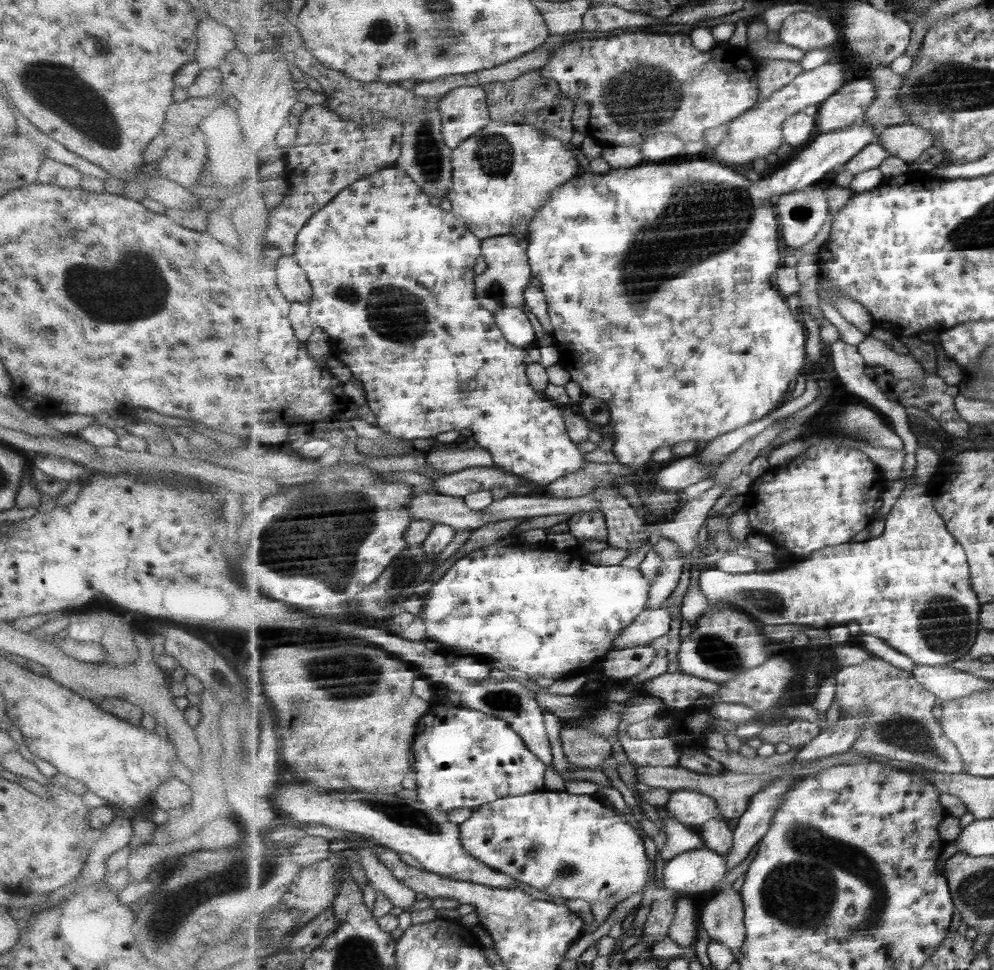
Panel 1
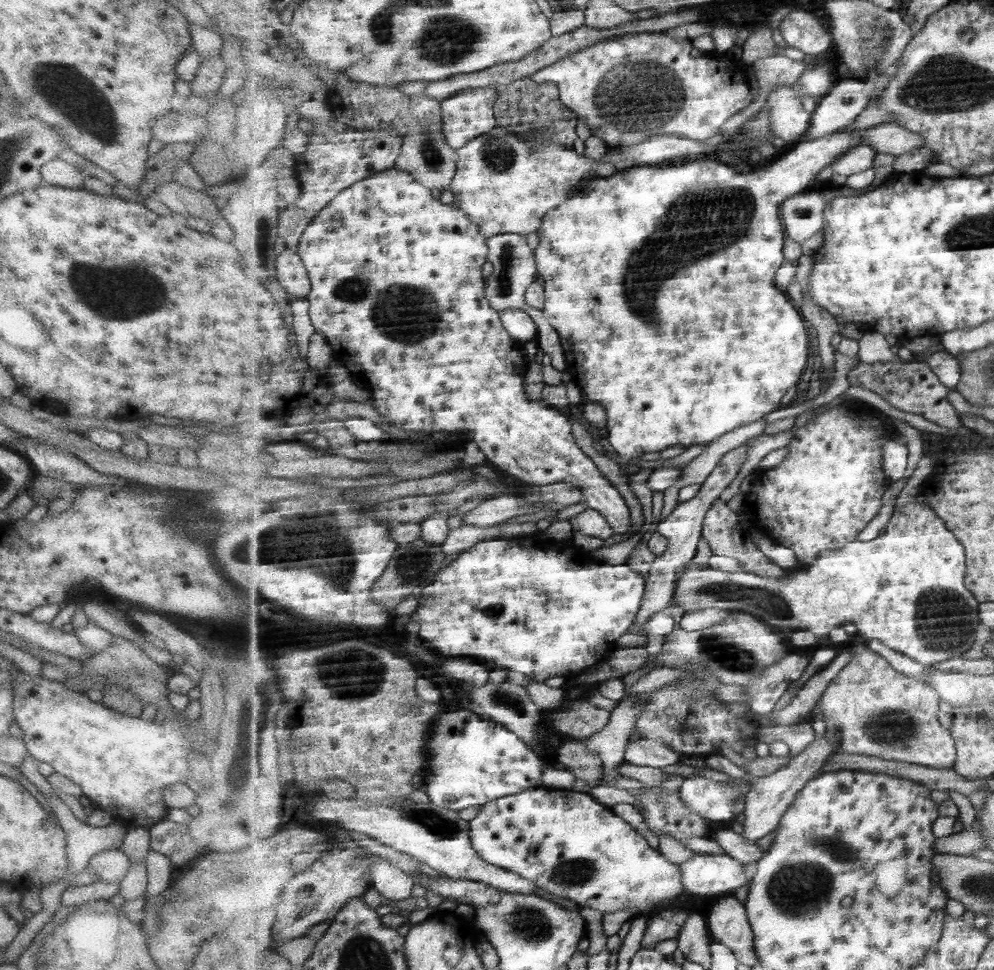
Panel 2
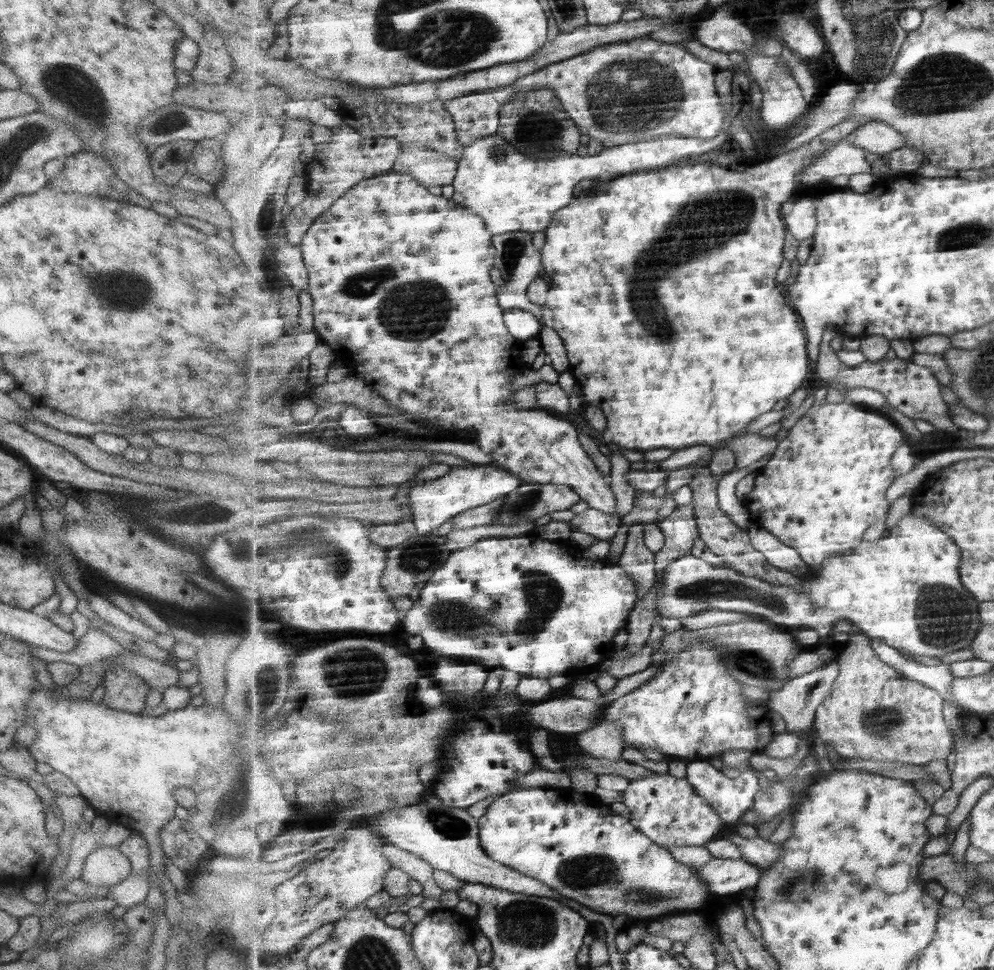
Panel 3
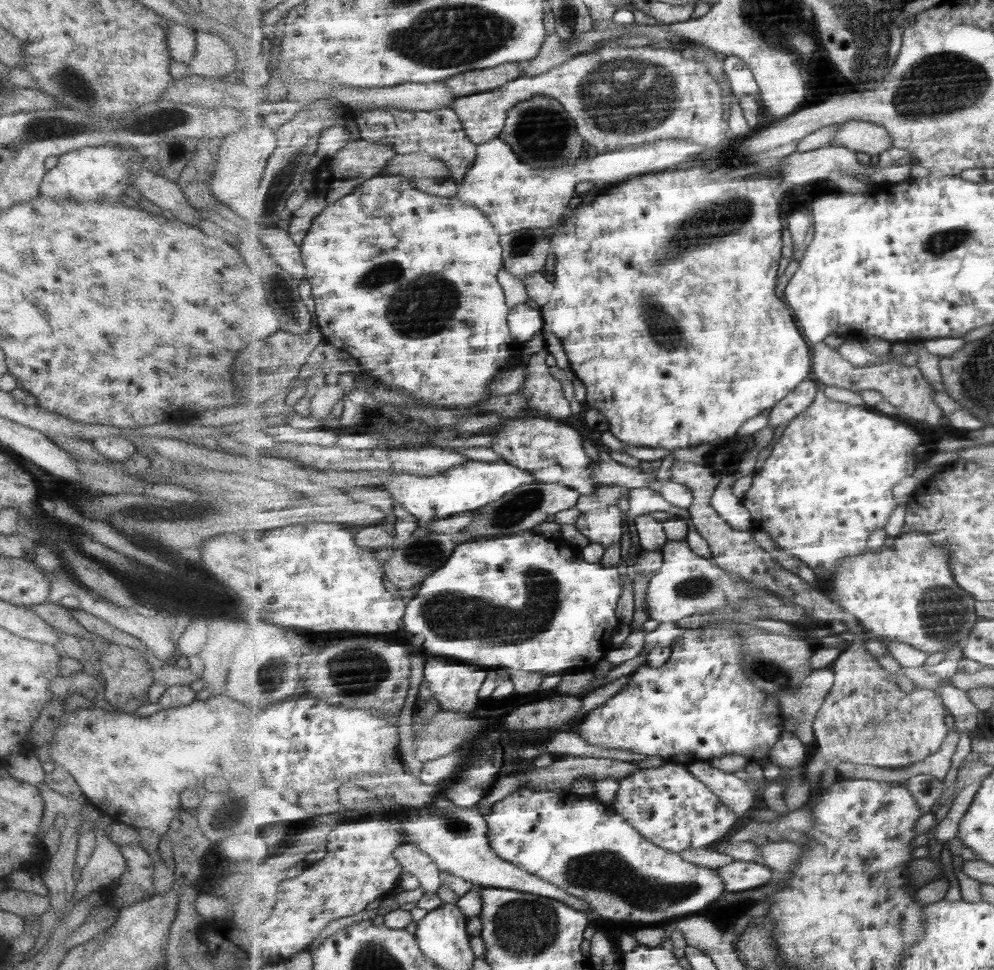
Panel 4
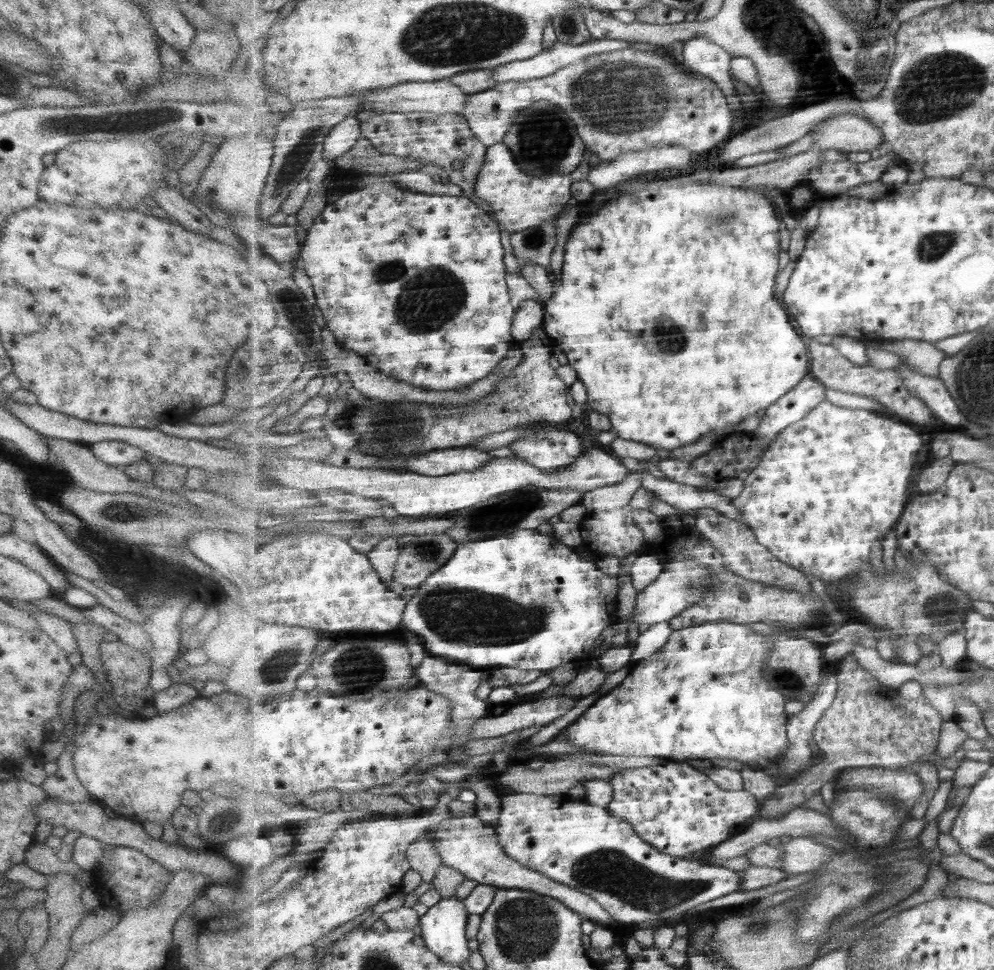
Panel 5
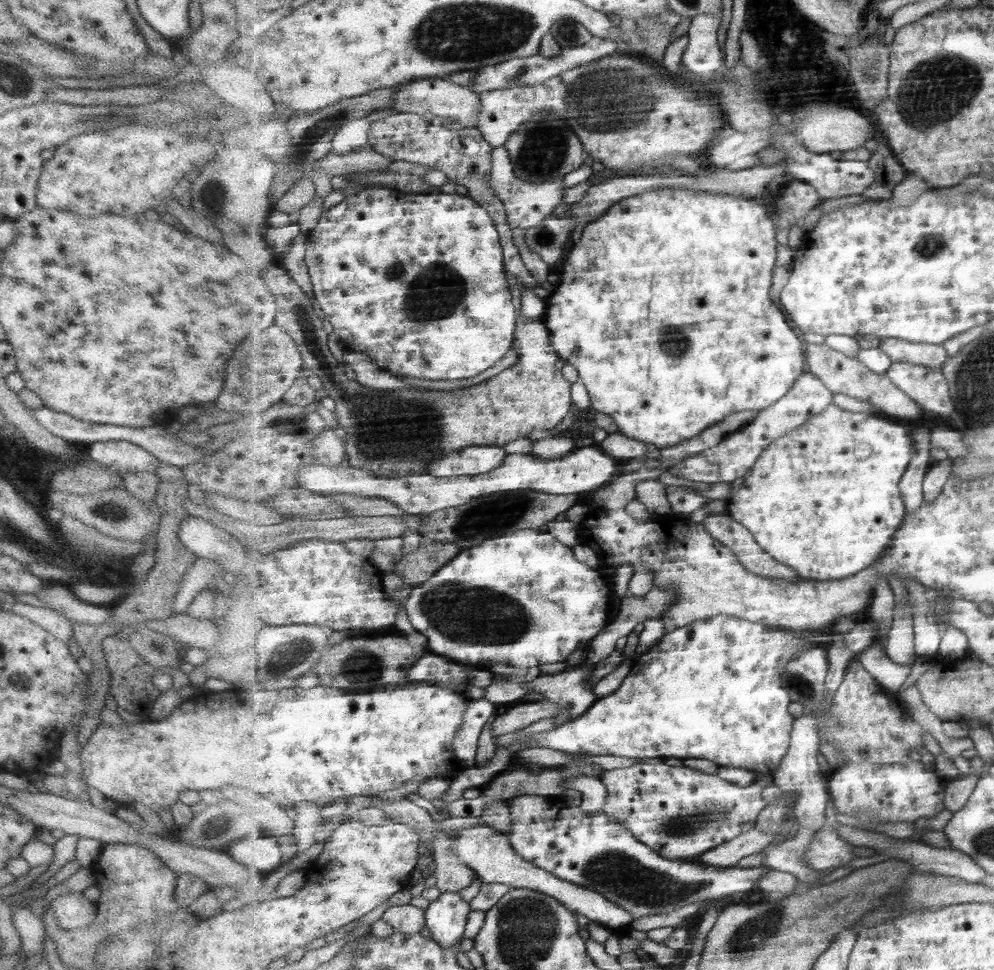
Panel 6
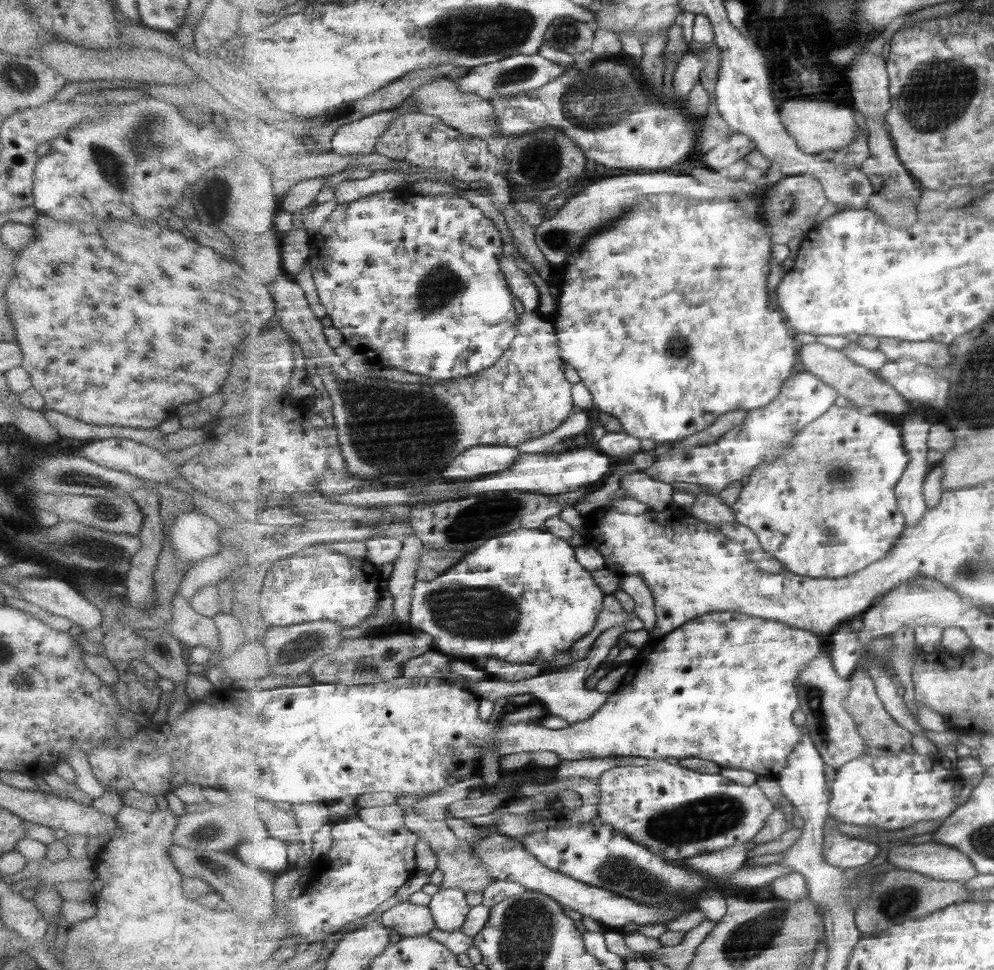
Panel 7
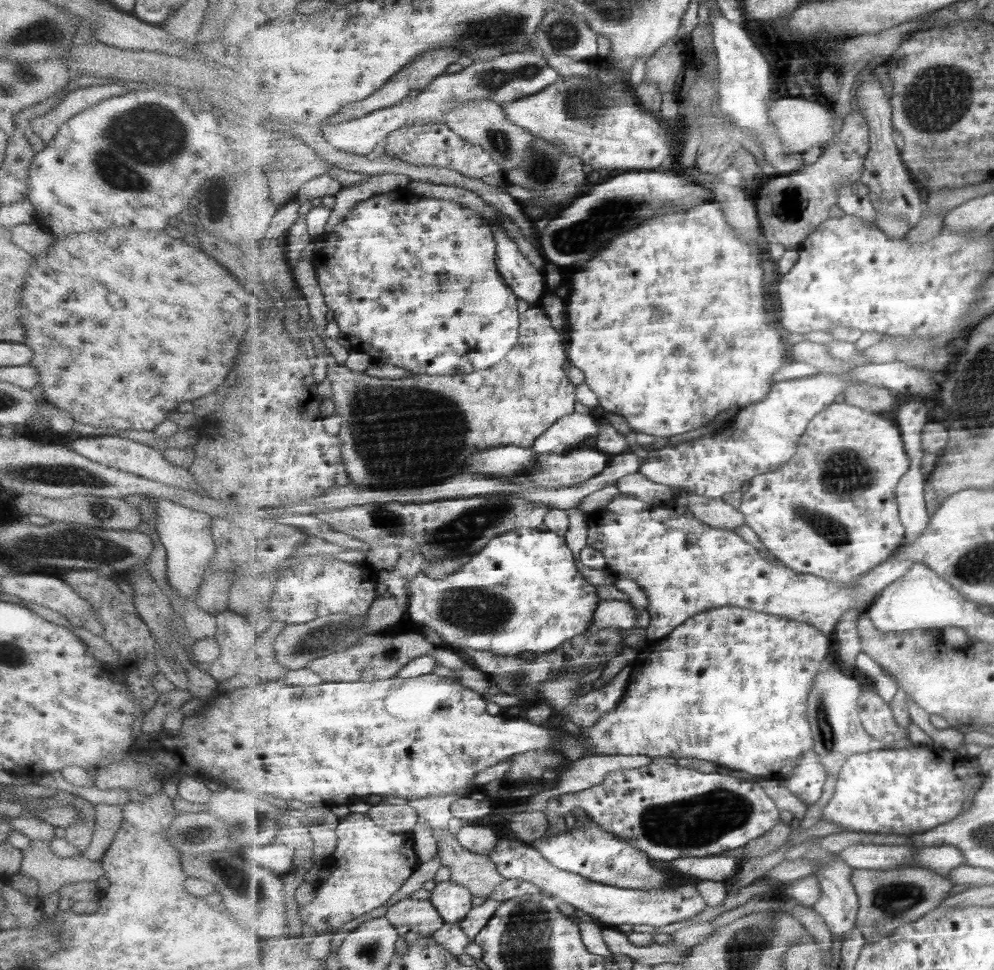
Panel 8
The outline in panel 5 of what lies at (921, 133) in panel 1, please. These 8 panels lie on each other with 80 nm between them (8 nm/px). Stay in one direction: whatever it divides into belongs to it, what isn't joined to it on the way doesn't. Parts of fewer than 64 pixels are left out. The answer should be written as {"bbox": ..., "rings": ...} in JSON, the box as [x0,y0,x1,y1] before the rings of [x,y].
{"bbox":[809,113,886,152],"rings":[[[843,113],[829,117],[817,123],[809,132],[814,136],[815,145],[821,150],[837,150],[840,152],[871,152],[875,148],[886,148],[884,134],[869,119],[853,113]]]}

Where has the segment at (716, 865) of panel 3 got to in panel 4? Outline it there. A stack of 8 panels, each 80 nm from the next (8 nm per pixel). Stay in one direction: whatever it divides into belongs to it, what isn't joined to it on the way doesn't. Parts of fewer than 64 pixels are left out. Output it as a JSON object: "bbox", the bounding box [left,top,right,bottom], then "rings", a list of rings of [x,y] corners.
{"bbox":[717,861,774,895],"rings":[[[737,861],[717,868],[724,878],[728,895],[743,890],[753,890],[772,883],[774,870],[765,863]]]}

